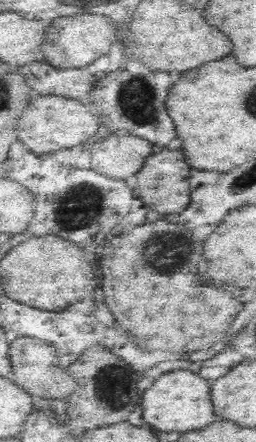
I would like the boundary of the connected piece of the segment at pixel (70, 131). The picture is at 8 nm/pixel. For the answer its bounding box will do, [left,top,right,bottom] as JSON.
[16,95,99,155]

